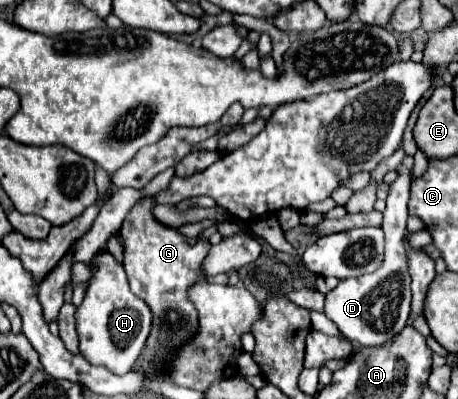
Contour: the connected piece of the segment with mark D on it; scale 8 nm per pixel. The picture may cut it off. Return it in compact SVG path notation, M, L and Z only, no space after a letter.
M407 155L403 159L403 163L395 169L397 171L397 179L389 185L389 195L387 195L387 209L383 211L383 225L381 229L385 231L385 259L379 265L379 269L375 269L369 275L361 275L361 277L351 277L351 279L343 279L337 289L333 289L327 295L325 301L325 315L337 325L339 333L343 337L347 337L353 345L377 345L383 343L391 337L395 337L395 333L399 333L409 317L411 311L411 275L409 275L409 267L407 267L407 247L403 243L405 239L405 223L407 223L407 201L409 201L409 185L413 179L413 157Z

